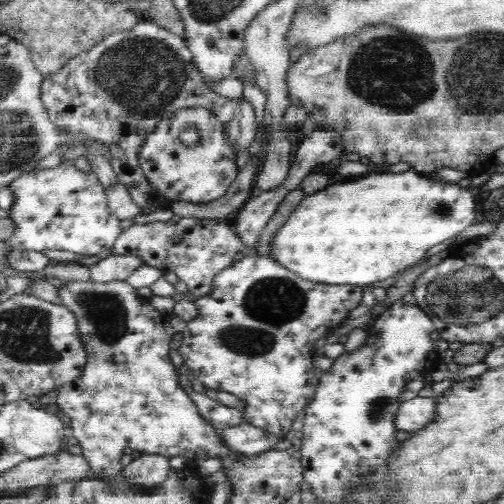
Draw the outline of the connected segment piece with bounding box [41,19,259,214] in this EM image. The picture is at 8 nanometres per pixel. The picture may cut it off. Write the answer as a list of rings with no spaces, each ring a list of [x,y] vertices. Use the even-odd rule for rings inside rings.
[[[139,20],[138,24],[134,25],[134,28],[130,30],[125,30],[120,33],[111,34],[109,37],[106,37],[101,43],[98,43],[96,46],[93,46],[91,50],[84,54],[78,54],[76,58],[72,58],[68,64],[60,72],[52,73],[46,75],[44,81],[41,84],[41,101],[45,103],[46,112],[49,114],[49,119],[60,129],[64,130],[68,134],[72,135],[83,135],[88,136],[88,138],[94,138],[96,140],[100,140],[102,144],[109,148],[109,154],[111,154],[111,163],[112,168],[114,169],[115,176],[120,180],[120,184],[123,184],[128,188],[128,192],[130,193],[130,197],[134,200],[134,203],[142,209],[142,214],[148,214],[151,212],[148,210],[148,204],[154,204],[154,202],[158,202],[158,204],[162,204],[162,209],[170,208],[169,200],[164,200],[166,197],[162,197],[159,192],[154,190],[152,183],[146,178],[146,175],[142,172],[141,165],[138,163],[138,153],[140,153],[141,146],[145,142],[145,138],[149,136],[150,133],[153,132],[154,129],[157,128],[157,121],[161,117],[171,117],[174,113],[182,109],[189,109],[194,107],[202,107],[204,109],[210,110],[212,114],[218,121],[222,123],[222,128],[224,128],[224,132],[226,133],[226,140],[230,138],[230,146],[234,144],[238,150],[242,150],[242,148],[246,148],[248,144],[250,144],[254,138],[257,136],[258,131],[258,120],[256,120],[256,114],[254,113],[254,108],[252,107],[252,103],[246,101],[245,99],[230,99],[226,96],[219,95],[215,93],[212,87],[207,87],[205,81],[200,78],[200,74],[198,71],[198,66],[196,61],[194,61],[194,54],[190,53],[190,50],[184,44],[182,40],[178,36],[175,36],[174,33],[166,30],[164,27],[160,27],[156,25],[156,23],[150,20]]]

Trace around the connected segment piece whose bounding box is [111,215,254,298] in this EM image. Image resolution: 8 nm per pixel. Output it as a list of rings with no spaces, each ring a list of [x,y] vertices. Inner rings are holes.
[[[175,215],[167,222],[134,223],[118,235],[111,248],[112,255],[136,255],[145,264],[154,266],[163,273],[176,274],[179,281],[187,284],[189,292],[196,298],[212,292],[212,284],[218,272],[234,262],[240,262],[252,252],[254,250],[244,244],[240,235],[236,234],[231,221],[180,215]]]

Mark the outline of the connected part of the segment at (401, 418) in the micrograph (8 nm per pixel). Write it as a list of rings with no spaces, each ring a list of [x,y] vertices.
[[[412,398],[402,402],[398,408],[397,426],[398,431],[408,433],[422,430],[426,426],[430,426],[430,422],[434,422],[437,417],[436,398]]]

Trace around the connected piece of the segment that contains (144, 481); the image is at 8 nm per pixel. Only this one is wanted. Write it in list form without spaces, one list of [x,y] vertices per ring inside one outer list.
[[[142,453],[123,469],[121,476],[135,487],[153,488],[169,477],[169,459],[162,454]]]

